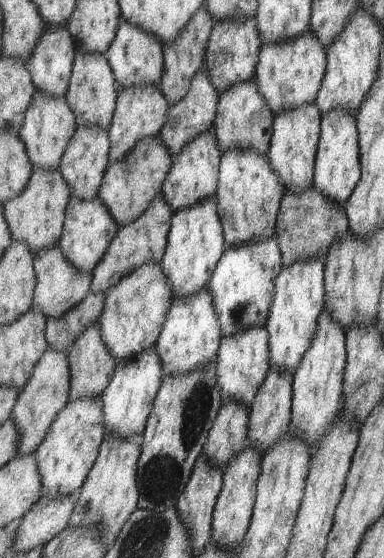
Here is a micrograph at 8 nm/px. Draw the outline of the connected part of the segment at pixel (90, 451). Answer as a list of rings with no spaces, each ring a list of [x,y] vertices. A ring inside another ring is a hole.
[[[88,397],[76,403],[68,402],[56,421],[52,423],[51,434],[44,439],[44,443],[35,453],[42,475],[42,495],[60,499],[74,495],[82,488],[90,470],[98,461],[106,435],[102,397]]]

